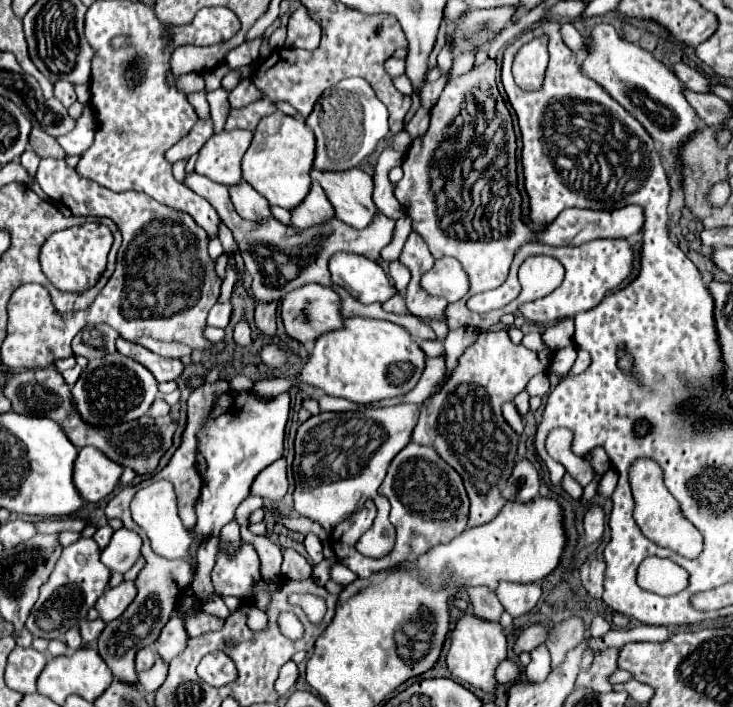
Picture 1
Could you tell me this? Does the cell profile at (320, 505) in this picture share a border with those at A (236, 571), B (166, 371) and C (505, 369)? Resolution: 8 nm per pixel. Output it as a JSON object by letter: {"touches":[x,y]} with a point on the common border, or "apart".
{"A":"apart","B":"apart","C":{"touches":[416,422]}}

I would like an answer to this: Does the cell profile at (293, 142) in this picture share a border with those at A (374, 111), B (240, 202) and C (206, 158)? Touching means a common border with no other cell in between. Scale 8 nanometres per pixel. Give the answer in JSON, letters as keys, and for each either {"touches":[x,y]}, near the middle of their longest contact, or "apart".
{"A":{"touches":[314,138]},"B":{"touches":[257,191]},"C":{"touches":[244,155]}}

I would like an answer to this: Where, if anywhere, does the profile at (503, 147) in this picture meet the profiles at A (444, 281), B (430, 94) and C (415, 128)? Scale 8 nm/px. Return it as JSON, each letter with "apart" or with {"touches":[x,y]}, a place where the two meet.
{"A":{"touches":[462,268]},"B":{"touches":[440,95]},"C":{"touches":[428,125]}}

